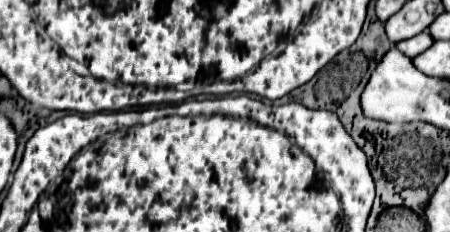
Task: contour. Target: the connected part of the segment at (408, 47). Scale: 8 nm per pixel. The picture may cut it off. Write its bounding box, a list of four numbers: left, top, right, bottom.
[394,32,434,58]

